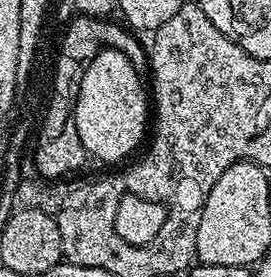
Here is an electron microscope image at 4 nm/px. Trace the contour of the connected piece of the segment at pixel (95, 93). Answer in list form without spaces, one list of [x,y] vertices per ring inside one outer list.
[[[123,48],[101,50],[85,68],[75,101],[75,123],[77,136],[81,136],[83,149],[90,157],[92,154],[103,162],[119,162],[144,145],[149,130],[149,94],[143,91],[139,78],[140,71],[133,68]]]

